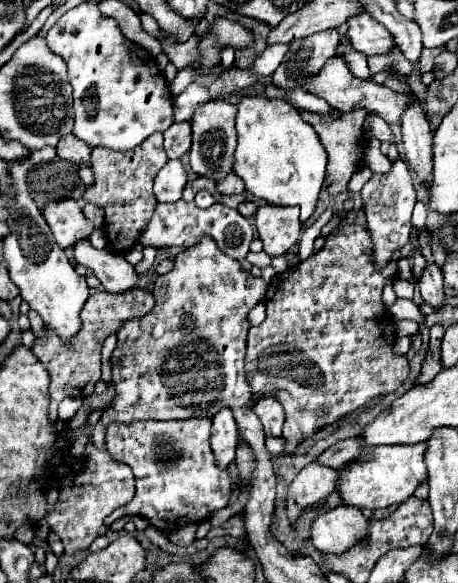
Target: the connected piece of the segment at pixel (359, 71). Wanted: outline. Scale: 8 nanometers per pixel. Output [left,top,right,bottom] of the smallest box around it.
[341,47,371,79]

